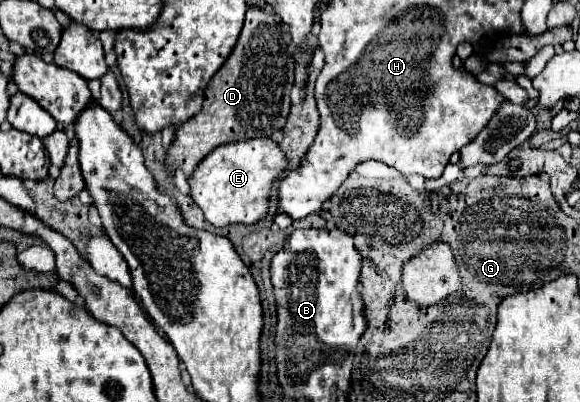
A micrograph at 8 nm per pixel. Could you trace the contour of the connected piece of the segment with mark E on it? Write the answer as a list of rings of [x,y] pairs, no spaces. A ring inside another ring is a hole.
[[[271,139],[239,141],[217,147],[201,165],[197,165],[189,179],[191,197],[201,207],[211,225],[227,227],[233,223],[259,223],[269,211],[269,195],[273,181],[287,169],[287,157]]]

